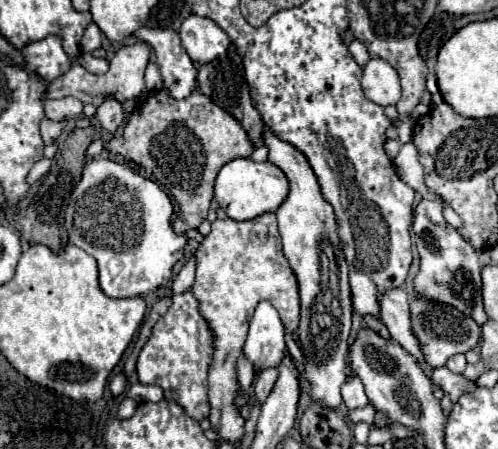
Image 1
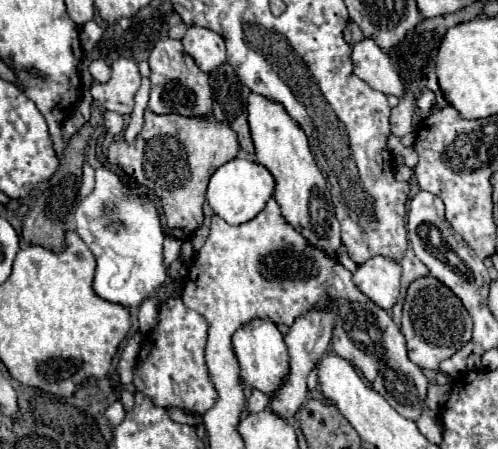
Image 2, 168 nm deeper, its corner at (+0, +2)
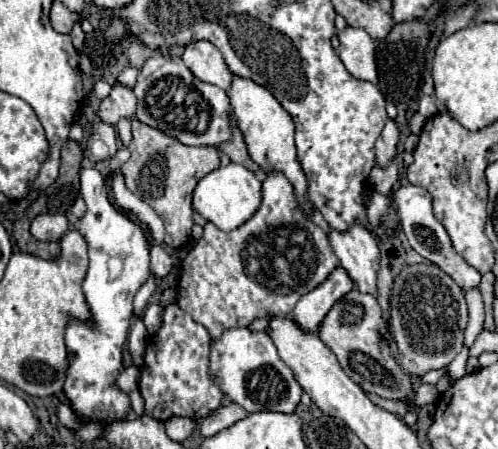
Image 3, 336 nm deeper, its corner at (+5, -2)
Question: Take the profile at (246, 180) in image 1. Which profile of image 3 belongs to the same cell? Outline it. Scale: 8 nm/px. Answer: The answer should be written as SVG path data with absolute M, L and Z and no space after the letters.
M229 164L225 168L217 168L203 176L193 190L193 210L197 210L205 220L213 222L219 230L231 232L247 222L261 204L261 182L257 176L241 164Z

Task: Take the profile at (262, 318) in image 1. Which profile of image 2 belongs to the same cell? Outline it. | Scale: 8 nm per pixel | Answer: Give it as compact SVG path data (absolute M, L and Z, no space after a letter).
M266 318L250 320L248 324L244 324L234 332L232 346L240 362L240 378L246 386L262 390L270 396L284 382L284 376L288 372L288 352L286 352L284 338L272 320Z

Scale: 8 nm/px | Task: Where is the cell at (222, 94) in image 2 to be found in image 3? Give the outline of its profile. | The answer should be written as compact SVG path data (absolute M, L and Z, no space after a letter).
M231 120L231 126L233 126L233 138L231 138L231 142L223 144L223 148L219 148L221 154L227 154L227 156L231 158L231 162L237 162L237 164L249 168L251 172L255 172L255 176L257 176L259 180L263 180L265 172L251 160L251 156L249 156L249 152L247 152L247 146L245 146L245 140L243 140L243 134L241 134L241 130L237 128L237 122Z

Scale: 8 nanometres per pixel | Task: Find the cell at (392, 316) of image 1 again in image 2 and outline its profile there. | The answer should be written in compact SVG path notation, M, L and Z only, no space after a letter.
M376 256L368 260L368 264L356 268L354 284L374 304L390 312L400 296L400 276L402 276L400 264L392 264L392 260Z

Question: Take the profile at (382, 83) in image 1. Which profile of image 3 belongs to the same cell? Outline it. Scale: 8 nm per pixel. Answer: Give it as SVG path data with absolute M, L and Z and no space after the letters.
M347 26L339 34L337 54L349 74L375 84L375 40L363 30Z

